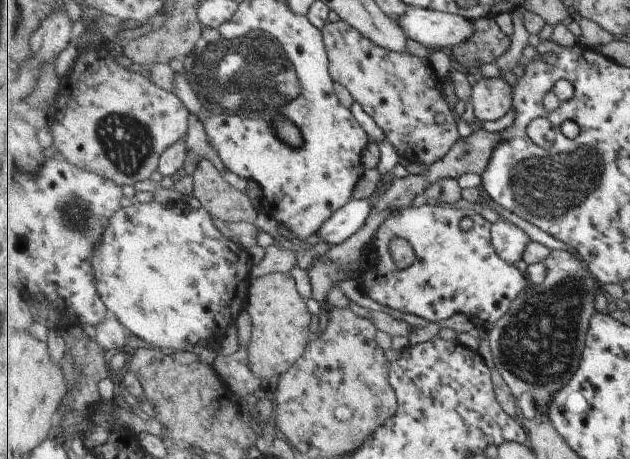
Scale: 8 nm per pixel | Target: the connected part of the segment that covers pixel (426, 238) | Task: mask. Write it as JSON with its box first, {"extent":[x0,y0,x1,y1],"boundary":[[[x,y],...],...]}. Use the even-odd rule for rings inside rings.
{"extent":[356,203,527,328],"boundary":[[[440,203],[434,206],[425,204],[421,208],[397,207],[379,227],[373,246],[376,259],[362,266],[356,279],[361,292],[393,310],[414,314],[431,322],[445,322],[453,315],[463,313],[489,328],[509,312],[512,302],[526,289],[527,278],[523,272],[497,254],[492,241],[492,223],[472,210],[459,210]],[[465,216],[473,222],[472,227],[466,231],[461,228],[461,220]],[[395,237],[406,238],[413,245],[416,252],[413,266],[406,269],[396,266],[390,251],[391,241]]]}

